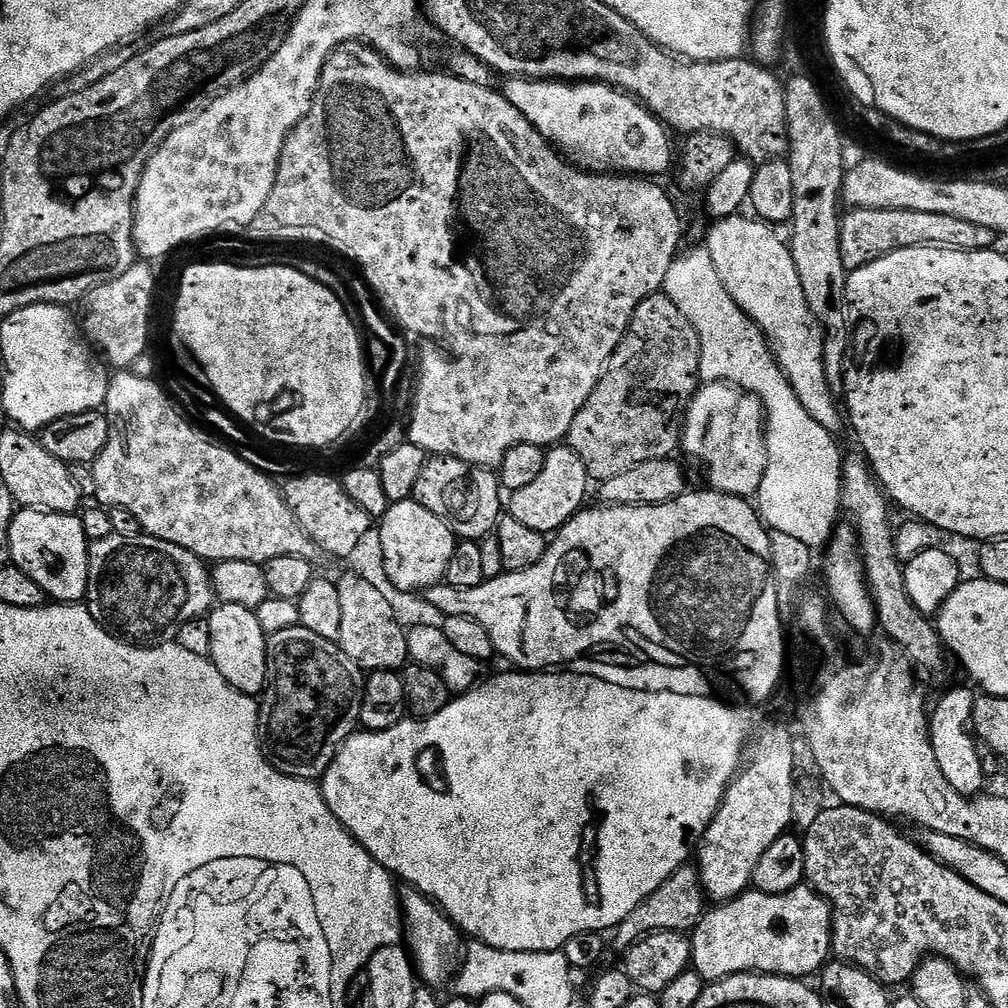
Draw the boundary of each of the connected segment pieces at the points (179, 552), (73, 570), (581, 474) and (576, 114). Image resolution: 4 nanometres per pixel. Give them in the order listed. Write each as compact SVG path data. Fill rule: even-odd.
M139 535L130 537L113 554L112 561L108 564L112 584L101 586L100 600L104 603L109 618L121 628L119 631L125 637L136 642L172 642L179 637L182 626L203 617L213 607L214 585L210 579L210 572L209 569L204 569L207 568L205 561L190 550L174 546L174 542L160 540L157 536Z
M21 507L12 517L12 529L8 531L11 559L56 602L80 602L88 592L88 579L92 576L92 552L88 549L90 532L85 521L78 517L66 512L41 512L39 508Z
M567 446L553 447L544 457L544 469L537 481L530 482L530 486L522 486L522 490L511 493L510 515L522 522L522 526L530 526L530 530L555 534L585 507L588 480L590 481L588 467L576 451Z
M512 78L502 95L577 168L601 174L660 178L672 164L669 129L639 100L595 82Z

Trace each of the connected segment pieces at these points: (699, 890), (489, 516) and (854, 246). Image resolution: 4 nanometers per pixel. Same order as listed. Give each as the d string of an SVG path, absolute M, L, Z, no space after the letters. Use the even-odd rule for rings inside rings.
M685 866L676 871L661 888L654 890L650 898L646 898L625 920L615 929L614 940L621 949L627 950L637 944L645 936L654 932L683 932L691 933L704 917L706 911L706 891L701 883L701 873L695 867Z
M429 459L424 473L420 476L419 486L415 490L415 499L422 506L426 506L426 510L447 520L457 537L465 536L468 540L479 542L491 537L502 519L502 511L500 512L502 484L497 473L492 470L485 471L484 480L479 474L481 475L473 465L467 464L464 460Z
M854 208L843 217L840 225L840 249L844 266L849 270L861 268L886 254L907 248L949 248L963 252L982 252L991 249L995 240L998 240L997 233L986 230L986 226L974 226L974 222L962 222L962 218L954 218L950 214L926 214L922 210Z

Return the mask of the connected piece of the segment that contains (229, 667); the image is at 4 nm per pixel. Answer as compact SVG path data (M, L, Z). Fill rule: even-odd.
M221 603L208 616L211 626L210 659L224 678L239 692L258 696L268 672L267 633L257 613L240 603Z

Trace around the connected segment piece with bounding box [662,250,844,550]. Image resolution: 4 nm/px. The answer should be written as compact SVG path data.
M707 250L696 252L693 256L681 255L668 271L662 289L686 314L700 339L700 378L704 382L723 382L752 392L764 404L766 411L768 468L762 478L758 493L758 511L760 519L771 531L782 531L798 538L813 550L823 549L831 541L837 527L836 519L842 516L842 451L836 445L837 437L828 433L806 412L799 401L794 386L788 380L784 370L776 361L776 356L768 344L767 337L759 326L740 308L734 297L727 292L719 277L718 270Z

